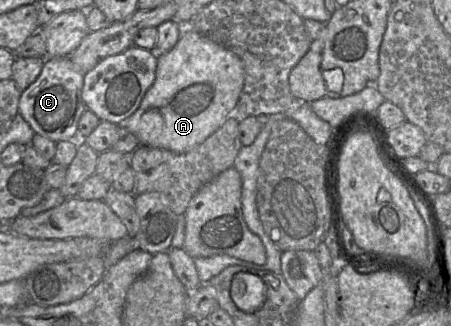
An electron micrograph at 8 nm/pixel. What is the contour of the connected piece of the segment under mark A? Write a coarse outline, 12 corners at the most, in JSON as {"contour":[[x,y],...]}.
{"contour":[[189,27],[119,123],[186,153],[235,113],[241,59]]}

